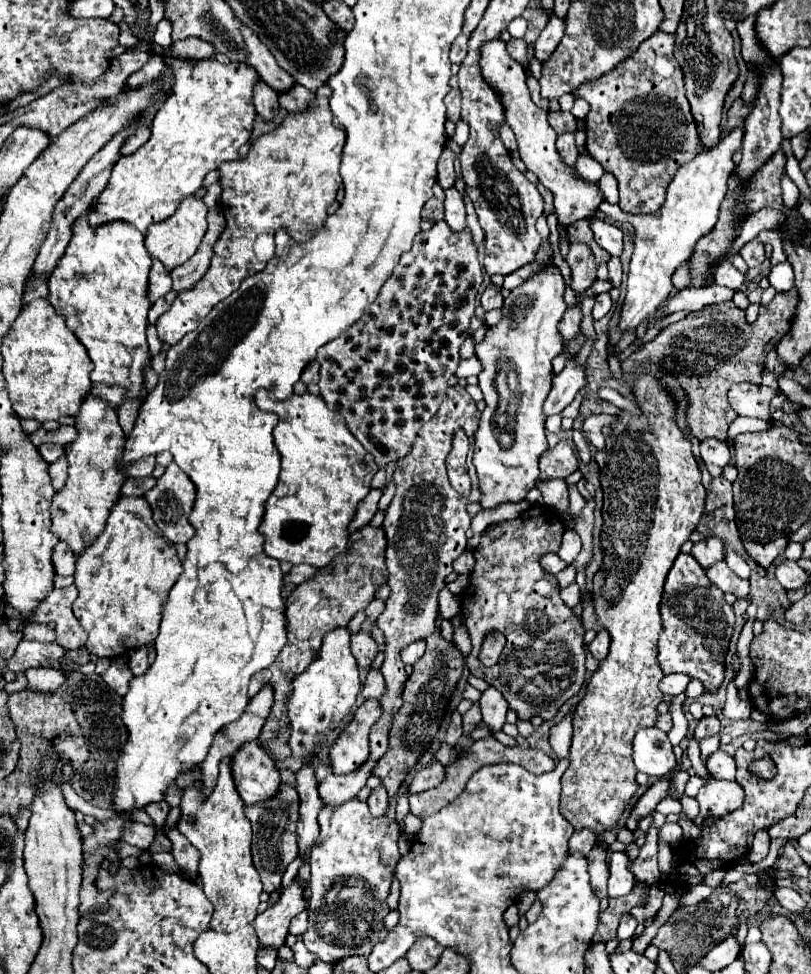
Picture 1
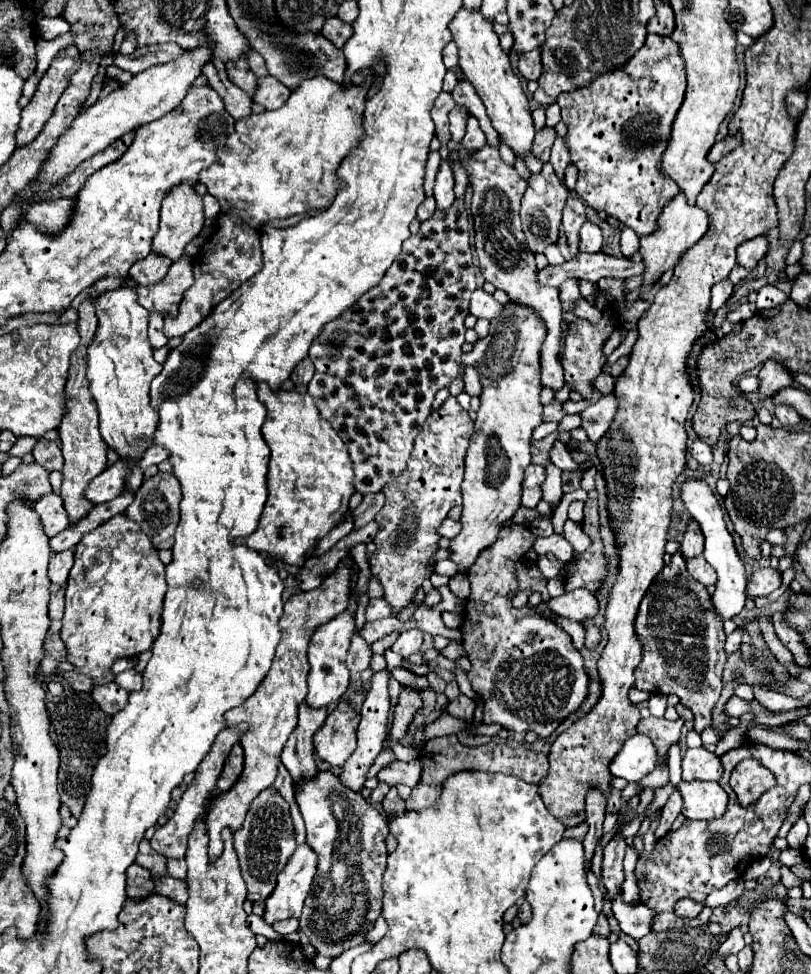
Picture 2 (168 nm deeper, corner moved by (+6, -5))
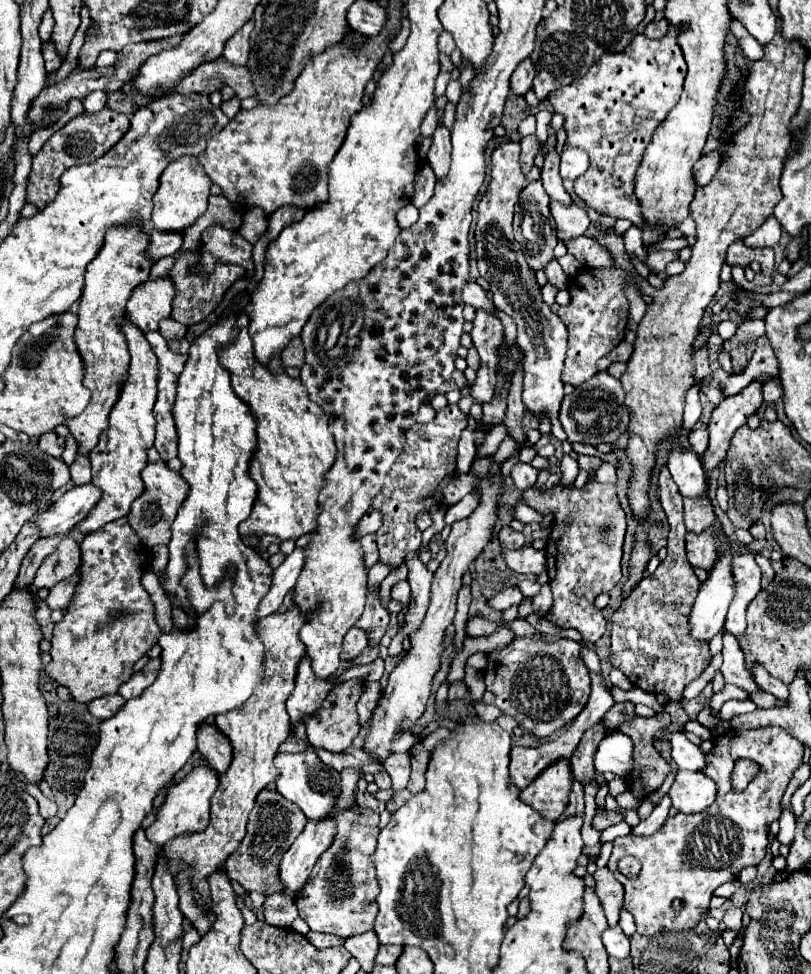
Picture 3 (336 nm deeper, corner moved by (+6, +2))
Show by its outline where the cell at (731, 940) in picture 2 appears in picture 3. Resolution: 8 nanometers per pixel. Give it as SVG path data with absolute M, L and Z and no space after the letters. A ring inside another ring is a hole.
M728 907L722 921L724 921L726 927L740 931L740 929L742 929L742 909L738 909L738 907Z

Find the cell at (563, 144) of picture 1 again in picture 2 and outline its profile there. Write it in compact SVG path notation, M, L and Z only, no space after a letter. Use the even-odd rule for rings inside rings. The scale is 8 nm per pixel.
M544 162L542 172L536 176L530 176L530 180L528 180L528 188L522 198L522 210L520 210L528 250L532 250L534 254L544 252L548 244L558 240L558 226L560 226L560 218L562 218L562 208L566 206L566 198L568 198L568 188L566 188L564 180L558 178L558 174L554 172L550 162Z

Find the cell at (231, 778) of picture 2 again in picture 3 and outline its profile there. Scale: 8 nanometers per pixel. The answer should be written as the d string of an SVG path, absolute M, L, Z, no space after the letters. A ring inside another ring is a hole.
M200 723L196 731L196 751L200 753L200 761L208 765L218 775L228 769L228 763L232 761L232 747L220 731L216 731L214 725Z

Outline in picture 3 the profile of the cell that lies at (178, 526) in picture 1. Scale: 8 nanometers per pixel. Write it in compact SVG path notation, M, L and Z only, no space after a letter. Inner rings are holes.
M162 459L156 463L148 463L142 471L142 479L146 483L146 491L132 503L132 511L128 515L128 525L140 537L144 547L166 545L170 541L170 525L176 519L176 513L178 513L182 501L186 499L190 487L182 479L182 475L168 469L168 465Z

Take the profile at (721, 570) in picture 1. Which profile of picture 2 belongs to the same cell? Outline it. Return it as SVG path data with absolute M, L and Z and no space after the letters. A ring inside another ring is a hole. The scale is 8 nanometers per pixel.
M696 556L692 560L686 560L686 564L688 564L688 572L690 572L690 576L694 580L702 582L706 588L716 584L716 580L718 580L716 572L712 570L712 566L708 566L708 562L704 560L704 556Z

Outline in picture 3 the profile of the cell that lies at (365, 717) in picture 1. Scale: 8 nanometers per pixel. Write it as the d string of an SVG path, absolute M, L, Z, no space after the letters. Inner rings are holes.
M350 679L346 683L340 683L336 685L328 697L324 699L322 707L304 719L304 725L306 725L306 735L308 735L308 741L312 747L318 747L318 749L326 749L330 753L342 753L350 743L352 739L358 735L360 731L360 725L358 725L358 715L356 715L356 701L360 699L362 695L362 689L364 689L364 681L360 679Z

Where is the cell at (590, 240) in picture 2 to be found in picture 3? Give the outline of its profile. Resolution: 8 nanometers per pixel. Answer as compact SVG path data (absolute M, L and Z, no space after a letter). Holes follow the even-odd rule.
M550 201L550 213L556 221L558 239L576 239L584 235L590 225L586 211L578 205L562 205L558 201Z

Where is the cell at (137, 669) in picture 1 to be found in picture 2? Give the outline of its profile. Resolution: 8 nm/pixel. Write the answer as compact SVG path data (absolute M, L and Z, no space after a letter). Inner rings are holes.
M124 670L122 674L116 674L116 684L122 686L124 690L128 690L128 692L140 690L140 686L142 686L142 674L138 674L136 670Z

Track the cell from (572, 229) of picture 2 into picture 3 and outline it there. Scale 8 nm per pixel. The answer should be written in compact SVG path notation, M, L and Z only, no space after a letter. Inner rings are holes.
M556 149L548 151L544 155L544 167L542 167L542 173L540 173L542 185L544 185L546 193L550 195L550 199L556 199L560 203L572 203L572 197L566 193L566 189L562 185L558 165L560 165L560 155L556 153Z

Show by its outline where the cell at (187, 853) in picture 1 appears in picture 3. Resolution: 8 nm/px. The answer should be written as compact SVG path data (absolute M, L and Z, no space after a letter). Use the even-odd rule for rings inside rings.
M198 765L178 785L172 785L166 791L164 803L156 813L156 821L146 829L146 837L154 845L162 847L164 843L168 843L170 839L174 839L178 835L204 831L208 827L208 821L210 821L210 797L216 791L216 783L218 783L218 775L208 771L208 767L204 767L204 765Z

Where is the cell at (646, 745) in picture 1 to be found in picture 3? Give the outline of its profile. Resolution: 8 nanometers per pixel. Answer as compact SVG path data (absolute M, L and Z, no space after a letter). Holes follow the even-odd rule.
M620 731L606 735L594 753L596 771L612 771L616 777L628 775L628 771L632 771L632 747L632 739Z

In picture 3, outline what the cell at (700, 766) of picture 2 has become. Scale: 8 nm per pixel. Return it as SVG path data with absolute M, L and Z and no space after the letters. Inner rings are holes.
M672 733L672 761L686 771L700 771L704 769L704 753L698 745L690 743L684 733Z

